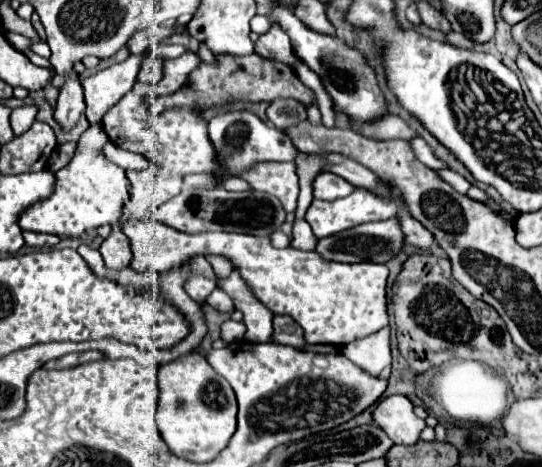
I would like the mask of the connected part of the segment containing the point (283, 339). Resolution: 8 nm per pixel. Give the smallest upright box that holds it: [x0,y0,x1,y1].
[274,316,304,348]

